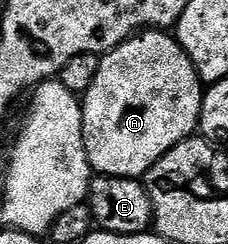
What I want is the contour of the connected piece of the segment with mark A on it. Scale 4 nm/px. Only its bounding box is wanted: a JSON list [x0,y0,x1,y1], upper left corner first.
[81,32,205,180]

